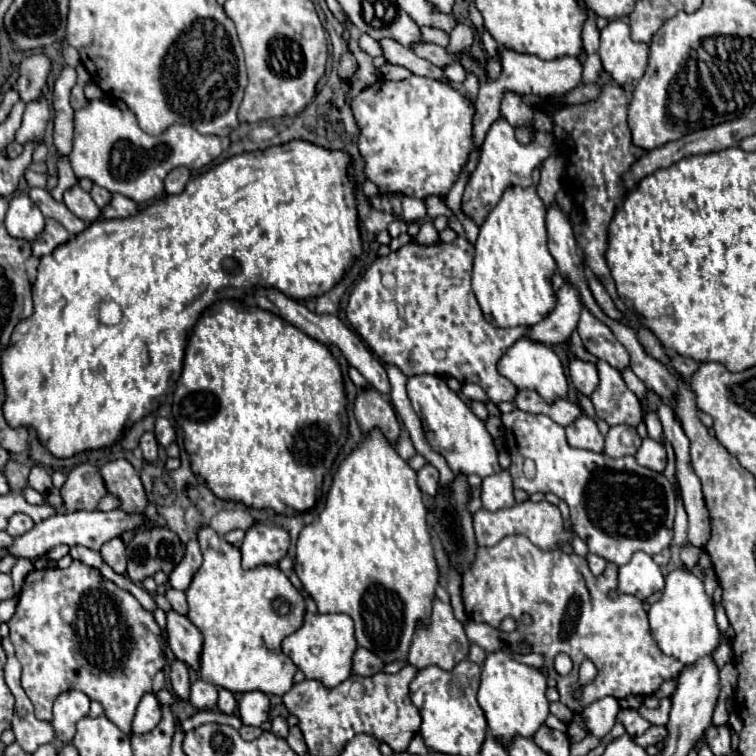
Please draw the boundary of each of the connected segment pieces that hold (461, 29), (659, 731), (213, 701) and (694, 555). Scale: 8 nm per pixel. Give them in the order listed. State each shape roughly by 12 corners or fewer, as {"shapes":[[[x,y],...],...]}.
{"shapes":[[[459,23],[451,31],[447,51],[471,47],[475,31],[469,25]],[[649,727],[635,737],[639,745],[661,743],[667,737],[665,727]],[[203,679],[191,685],[191,705],[215,709],[217,687]],[[689,543],[681,547],[681,561],[687,569],[697,565],[701,549]]]}

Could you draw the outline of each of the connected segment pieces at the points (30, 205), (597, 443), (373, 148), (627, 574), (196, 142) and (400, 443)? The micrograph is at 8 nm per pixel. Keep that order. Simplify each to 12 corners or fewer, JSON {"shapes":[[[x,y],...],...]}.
{"shapes":[[[15,193],[5,217],[11,237],[33,241],[45,217],[27,193]],[[581,415],[567,427],[571,447],[603,451],[595,421]],[[379,79],[351,99],[381,195],[445,197],[473,105],[449,83]],[[643,551],[619,567],[619,591],[647,599],[665,587]],[[99,99],[75,111],[73,171],[137,203],[175,167],[201,169],[229,137],[145,133]],[[403,435],[395,441],[395,449],[405,461],[415,455],[409,437]]]}

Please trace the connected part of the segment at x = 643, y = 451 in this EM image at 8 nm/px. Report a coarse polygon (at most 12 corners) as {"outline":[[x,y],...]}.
{"outline":[[645,437],[635,453],[639,465],[663,471],[667,453],[661,443]]}

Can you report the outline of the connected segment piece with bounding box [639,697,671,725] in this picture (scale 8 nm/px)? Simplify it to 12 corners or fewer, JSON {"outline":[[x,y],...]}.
{"outline":[[671,699],[659,701],[657,709],[639,707],[645,719],[653,725],[669,721]]}

